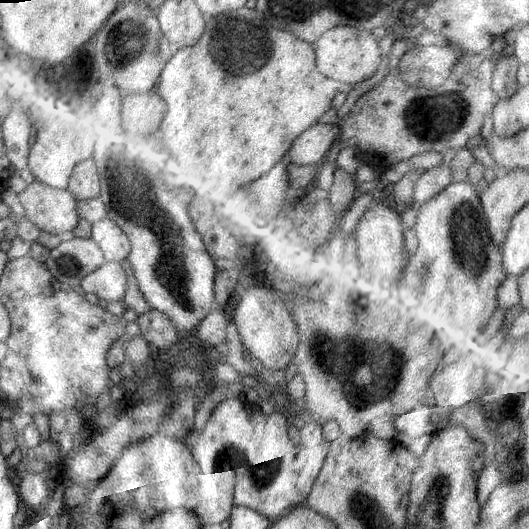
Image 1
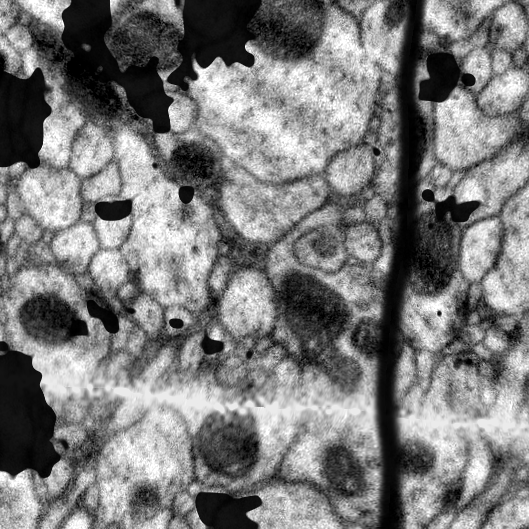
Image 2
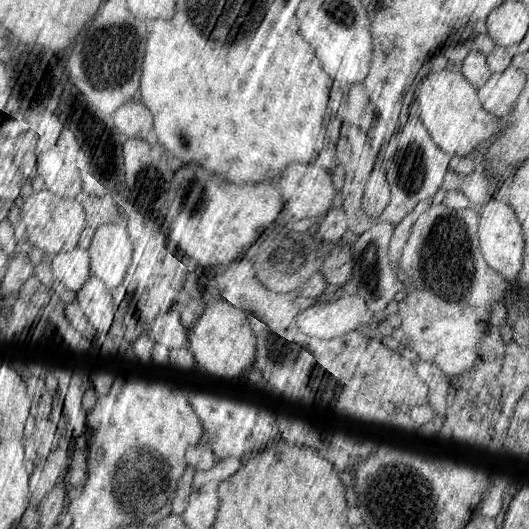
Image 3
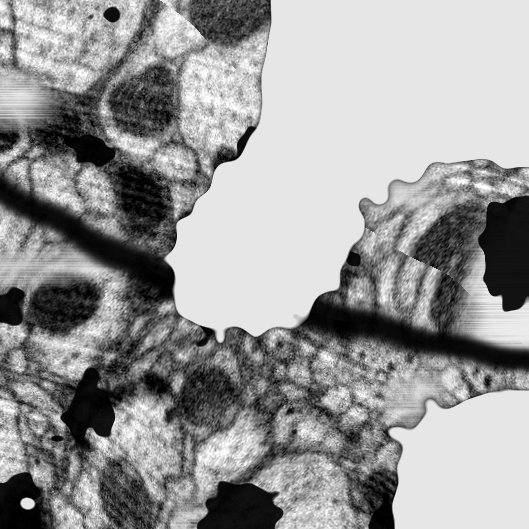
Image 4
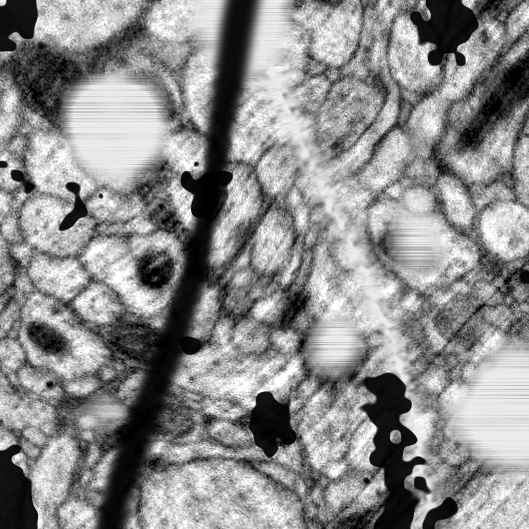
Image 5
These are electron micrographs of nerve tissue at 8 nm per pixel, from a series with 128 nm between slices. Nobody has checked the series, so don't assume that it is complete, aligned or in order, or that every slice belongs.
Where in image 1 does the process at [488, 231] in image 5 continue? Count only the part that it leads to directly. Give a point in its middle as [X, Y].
[528, 235]

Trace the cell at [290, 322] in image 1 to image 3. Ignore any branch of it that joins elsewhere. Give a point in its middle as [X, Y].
[224, 344]

